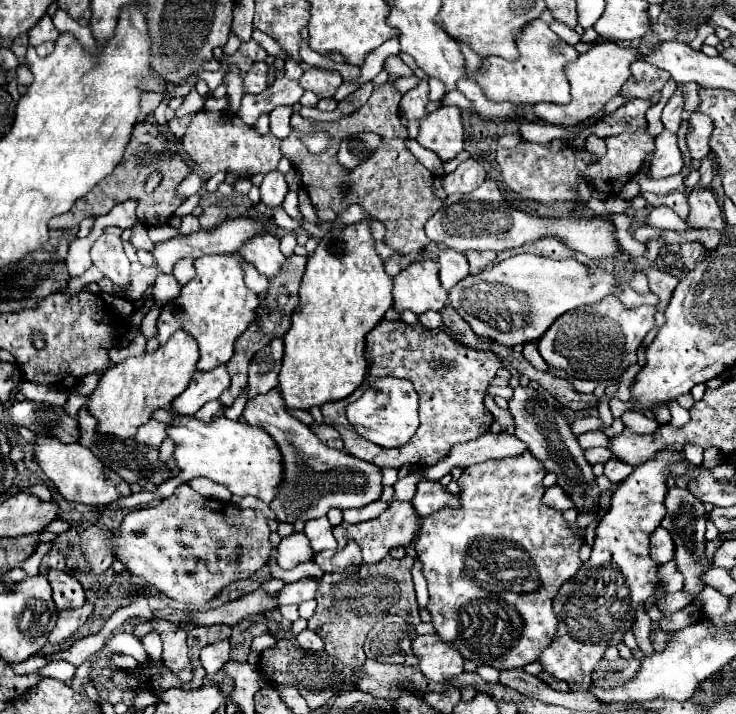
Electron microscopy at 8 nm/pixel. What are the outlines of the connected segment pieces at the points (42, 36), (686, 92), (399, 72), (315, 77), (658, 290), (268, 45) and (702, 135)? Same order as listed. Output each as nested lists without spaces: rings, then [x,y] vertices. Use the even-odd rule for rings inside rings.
[[[44,15],[40,19],[40,23],[36,27],[32,27],[32,31],[28,33],[32,47],[38,47],[38,45],[42,45],[46,41],[52,41],[54,43],[58,39],[58,35],[60,33],[56,31],[56,27],[54,27],[54,23],[52,23],[52,19],[48,15]]]
[[[684,83],[684,85],[682,85],[684,111],[692,113],[692,111],[696,109],[696,103],[698,103],[698,89],[700,89],[700,85],[698,85],[698,83]]]
[[[398,55],[388,57],[386,63],[384,63],[384,69],[390,73],[392,79],[396,79],[396,77],[410,77],[412,75],[412,69]]]
[[[310,69],[308,73],[302,75],[300,79],[300,87],[304,91],[312,91],[316,93],[320,99],[328,99],[334,97],[336,89],[342,85],[342,77],[336,71],[330,69]]]
[[[648,269],[646,273],[648,273],[648,281],[650,281],[650,291],[654,295],[658,295],[660,301],[668,301],[676,283],[678,283],[678,279],[668,275],[668,273],[662,273],[658,269]]]
[[[254,29],[252,31],[252,39],[256,39],[270,55],[276,55],[276,57],[280,57],[280,59],[288,59],[288,53],[282,49],[282,45],[278,45],[270,35],[266,35],[266,33],[262,33],[260,29]]]
[[[692,113],[688,123],[690,123],[690,129],[686,133],[686,145],[688,145],[692,159],[700,161],[702,157],[706,157],[710,153],[708,151],[708,137],[712,133],[712,121],[708,119],[708,115]]]

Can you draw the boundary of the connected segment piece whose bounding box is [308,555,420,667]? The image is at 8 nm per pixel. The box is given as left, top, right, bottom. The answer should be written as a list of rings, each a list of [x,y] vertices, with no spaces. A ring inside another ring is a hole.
[[[386,555],[376,565],[362,565],[358,573],[326,573],[318,579],[318,593],[316,593],[316,613],[312,619],[308,619],[308,629],[316,631],[318,637],[324,641],[324,651],[350,665],[350,667],[362,667],[366,661],[366,655],[362,651],[364,639],[372,625],[384,617],[384,615],[400,615],[410,625],[420,623],[418,605],[414,597],[414,583],[412,583],[412,569],[414,559],[410,555],[402,559],[394,559]]]

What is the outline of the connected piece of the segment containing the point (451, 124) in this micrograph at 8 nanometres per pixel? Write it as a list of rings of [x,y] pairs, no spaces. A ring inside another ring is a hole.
[[[442,107],[432,111],[420,125],[416,141],[434,151],[442,161],[454,159],[464,149],[464,127],[458,107]]]

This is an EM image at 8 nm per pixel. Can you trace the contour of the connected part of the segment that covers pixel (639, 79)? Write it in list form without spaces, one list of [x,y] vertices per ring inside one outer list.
[[[632,61],[630,63],[630,73],[632,79],[624,83],[620,89],[622,97],[634,99],[634,97],[652,97],[654,91],[660,91],[664,83],[670,79],[670,75],[664,69],[652,67],[644,61]]]

